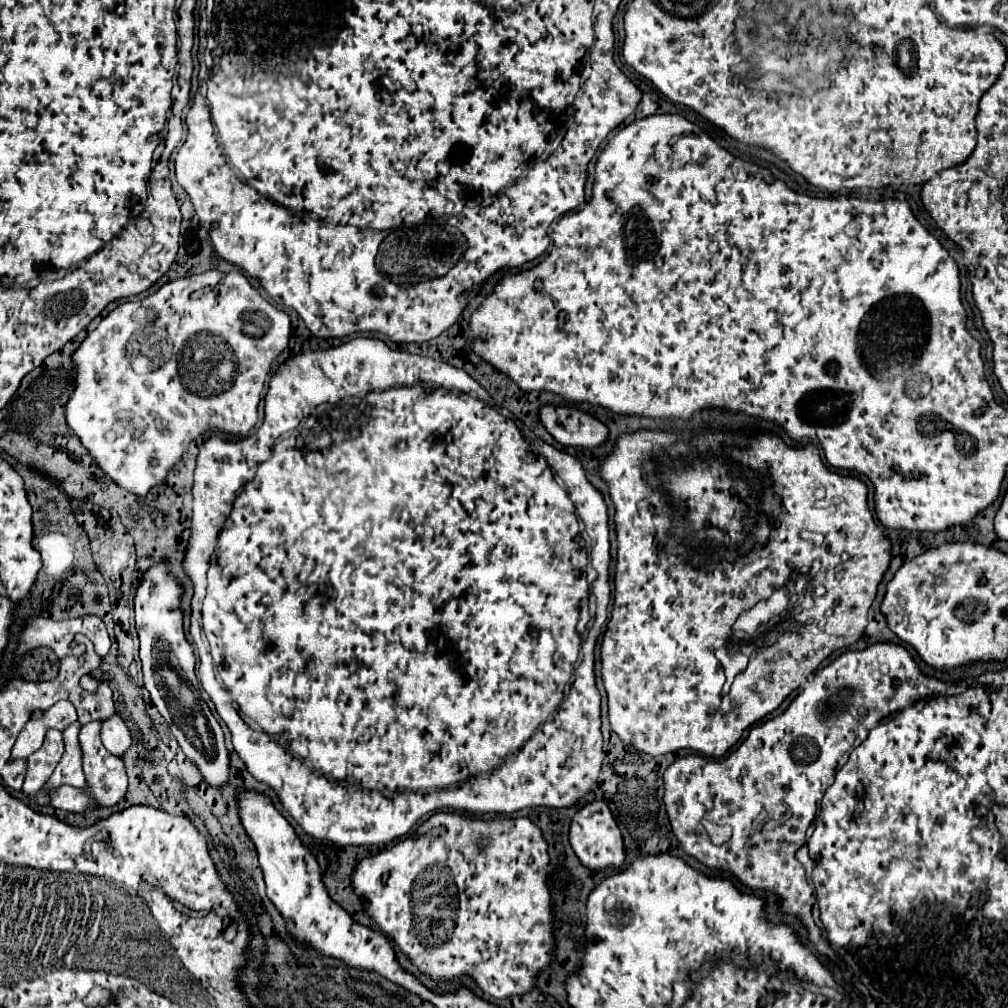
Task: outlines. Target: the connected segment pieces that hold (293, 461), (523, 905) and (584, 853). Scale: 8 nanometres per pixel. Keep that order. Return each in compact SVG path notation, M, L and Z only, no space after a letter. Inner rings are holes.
M355 337L355 338L353 338L353 339L351 339L351 340L349 340L349 341L348 341L348 343L342 343L342 344L340 344L340 345L338 345L338 346L336 346L336 347L330 347L330 348L328 348L328 349L326 349L326 351L304 351L304 353L302 353L302 355L294 355L294 357L290 357L290 359L286 359L286 361L284 361L284 363L282 363L282 365L280 365L280 367L278 367L278 371L276 371L276 373L274 373L274 377L272 377L272 379L270 379L270 389L268 389L268 393L266 393L266 401L264 401L264 423L262 423L262 427L258 427L258 429L256 429L256 433L248 433L248 435L244 435L244 437L240 437L240 439L234 439L234 441L226 441L226 439L222 439L222 437L210 437L210 439L208 439L208 441L204 441L204 443L202 443L202 445L200 445L200 453L198 453L198 463L196 463L196 471L194 471L194 489L192 489L192 493L194 493L194 517L192 517L192 537L190 537L190 543L188 543L188 551L186 551L186 557L184 557L184 569L186 569L186 571L188 571L188 575L190 575L190 579L192 579L192 581L194 581L194 597L192 597L192 612L191 612L191 616L190 616L190 631L189 631L189 632L190 632L190 634L191 634L191 636L192 636L192 638L193 638L193 641L194 641L194 643L196 643L196 645L198 645L198 657L200 657L200 667L198 667L198 673L200 673L200 681L202 681L202 687L204 687L204 691L206 691L206 693L208 693L208 695L210 695L210 699L212 699L212 701L214 701L214 707L216 707L216 711L218 711L218 715L220 715L220 717L222 717L222 721L224 721L224 723L226 723L226 727L228 727L228 729L230 729L230 733L232 733L232 745L234 745L234 749L236 749L236 753L238 753L238 755L240 755L240 759L242 759L242 761L244 761L244 763L246 763L246 767L248 767L248 771L250 771L250 775L252 775L252 777L254 777L254 779L258 779L258 781L262 781L262 783L268 783L268 785L270 785L270 787L272 787L272 789L274 789L274 791L276 791L276 793L278 793L278 797L280 797L280 801L282 801L282 805L284 805L284 809L286 809L286 811L288 811L288 813L290 813L290 815L292 815L292 817L294 817L294 819L296 819L296 823L298 823L298 825L300 825L300 827L302 827L302 829L304 829L304 831L306 831L306 833L308 833L308 835L312 835L312 837L316 837L316 839L328 839L328 841L334 841L334 843L338 843L338 845L386 845L386 843L390 843L390 841L394 841L394 839L398 839L398 837L402 837L402 835L406 835L406 833L408 833L408 829L410 829L410 827L412 827L412 825L414 825L414 823L416 823L416 821L418 821L418 819L420 819L420 817L424 817L424 815L428 815L428 813L432 813L432 811L436 811L436 809L442 809L442 807L452 807L452 809L460 809L460 811L468 811L468 813L480 813L480 815L482 815L482 813L512 813L512 811L518 811L518 809L524 809L524 807L540 807L540 805L544 805L544 807L554 807L554 809L560 809L560 807L570 807L570 805L574 805L574 803L576 803L576 801L578 801L578 799L580 799L580 797L584 797L584 795L586 795L586 793L588 793L588 791L590 791L590 787L592 787L592 785L594 785L594 783L596 783L596 779L598 779L598 773L600 773L600 771L601 771L601 766L602 766L602 759L604 759L604 751L602 751L602 732L601 732L601 706L600 706L600 704L601 704L601 696L600 696L600 693L599 693L599 690L598 690L598 689L596 689L596 685L594 685L594 645L596 645L596 637L598 637L598 635L600 635L600 627L602 627L602 623L604 623L604 621L606 621L606 605L608 605L608 601L610 601L610 583L608 583L608 567L610 567L610 527L608 527L608 509L606 509L606 503L604 503L604 499L602 499L602 495L600 495L600 493L598 493L598 491L596 491L596 489L594 489L594 487L592 487L592 485L590 485L590 481L588 481L588 479L586 479L586 475L584 475L584 469L582 469L582 465L580 465L580 461L578 461L578 459L574 459L574 457L572 457L572 455L568 455L568 453L564 453L564 451L558 451L558 449L554 449L554 447L552 447L552 445L548 445L548 443L544 443L544 441L542 441L542 439L534 439L534 449L536 449L536 451L538 451L538 453L536 453L536 451L534 451L534 449L532 449L532 445L530 445L530 441L528 441L528 439L526 439L526 437L524 437L524 435L522 435L522 431L520 431L520 429L518 429L518 425L516 425L516 423L514 423L514 421L510 421L510 419L506 419L506 417L502 417L502 415L500 415L500 413L498 413L498 411L496 411L496 409L494 409L494 407L490 407L490 405L488 405L488 404L490 404L490 405L491 405L491 406L495 406L495 405L496 405L496 404L495 404L495 402L494 402L494 400L493 400L493 399L490 399L490 395L488 395L488 393L484 393L484 389L482 389L482 387L480 387L480 385L476 385L476 383L474 383L474 379L472 379L472 377L470 377L470 375L468 375L468 373L466 373L466 371L462 371L462 369L456 369L456 367L452 367L452 365L448 365L448 363L438 363L438 361L436 361L436 359L430 359L430 357L420 357L420 355L410 355L410 353L404 353L404 351L394 351L394 349L390 349L390 347L388 347L388 345L386 345L386 343L384 343L384 341L382 341L382 339L374 339L374 337ZM420 383L432 383L432 385L438 385L438 387L428 387L428 389L414 389L414 387L412 387L412 385L420 385ZM298 423L304 423L304 425L306 425L306 429L304 429L304 437L302 437L302 441L300 441L300 443L294 443L294 439L278 439L278 437L280 437L280 435L282 435L282 433L286 433L286 431L290 431L290 429L294 429L294 427L296 427L296 425L298 425ZM242 483L246 483L246 487L242 487L242 495L238 495L238 499L234 499L234 497L236 497L236 489L240 489L240 485L242 485ZM574 509L576 509L576 515L578 515L578 519L580 519L580 521L582 521L582 523L584 523L584 527L586 527L586 533L588 533L588 537L590 537L590 539L592 539L592 555L590 555L590 565L592 565L592 567L594 567L594 569L596 569L596 573L598 573L598 577L596 577L596 581L594 581L594 583L592 583L592 589L590 589L590 585L588 585L588 581L586 581L586 577L584 577L584 569L586 569L586 565L588 565L588 561L586 561L586 551L584 551L584 543L582 543L582 537L580 537L580 523L578 523L578 519L576 519L576 515L574 515ZM588 593L592 593L592 595L594 595L594 605L596 605L596 611L594 611L594 621L592 621L592 623L590 623L590 627L588 627L588 637L586 637L586 639L584 639L584 641L582 641L582 635L584 635L584 631L586 631L586 625L588 625L588 607L582 607L582 605L588 605ZM214 665L216 665L216 669L218 669L218 673L220 673L220 677L222 677L222 681L224 681L224 685L226 685L226 687L228 687L228 691L230 691L230 693L228 693L228 691L226 691L226 689L224 689L224 687L222 687L222 683L220 683L220 681L218 681L218 679L216 679L216 675L214 675ZM230 695L232 695L232 699L234 699L234 701L236 701L236 703L238 703L238 709L240 709L240 711L242 711L242 713L244 713L244 715L246 715L246 717L248 717L248 719L250 719L250 721L246 721L246 719L242 719L242 715L238 715L238 709L236 709L236 707L234 707L234 705L230 705Z
M434 813L404 841L374 857L362 859L354 869L352 885L356 895L366 899L366 911L382 933L394 939L402 953L432 979L456 979L466 973L478 981L482 991L496 999L506 999L528 993L534 987L536 973L550 963L554 923L550 917L552 901L546 875L548 845L530 819L518 817L508 825L508 817L478 819L460 813Z
M590 801L572 817L568 839L578 859L592 871L604 867L620 867L624 863L626 855L622 845L622 833L604 801Z

